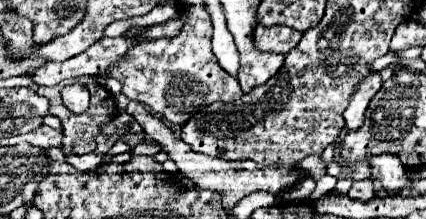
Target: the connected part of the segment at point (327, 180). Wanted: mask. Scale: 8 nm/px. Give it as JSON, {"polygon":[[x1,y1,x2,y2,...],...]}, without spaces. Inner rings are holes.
{"polygon":[[324,174,324,176,316,182,316,190,312,192,312,198,314,198,314,200,318,200,318,196,328,194,330,190,334,190,334,184,336,184,336,178,334,178,334,176]]}

